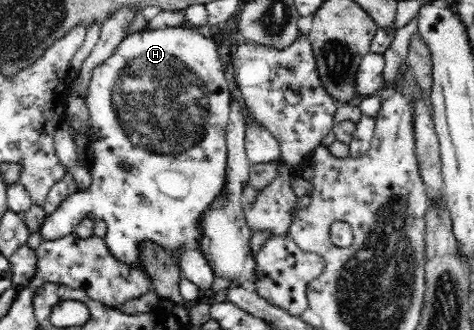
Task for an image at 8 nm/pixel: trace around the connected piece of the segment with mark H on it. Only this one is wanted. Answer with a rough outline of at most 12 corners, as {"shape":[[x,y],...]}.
{"shape":[[189,24],[128,34],[89,74],[91,186],[39,227],[106,222],[210,289],[228,81]]}

